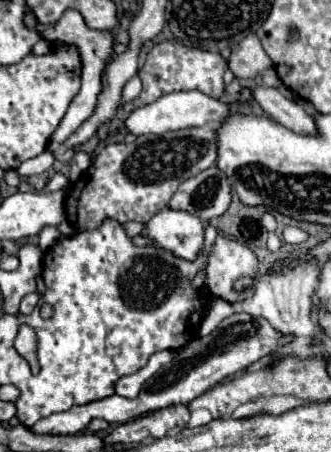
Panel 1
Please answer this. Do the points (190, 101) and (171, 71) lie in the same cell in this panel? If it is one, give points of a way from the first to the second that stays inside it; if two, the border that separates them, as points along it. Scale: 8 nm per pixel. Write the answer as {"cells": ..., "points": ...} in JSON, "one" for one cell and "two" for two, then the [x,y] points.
{"cells":"two","points":[[130,113],[135,108],[152,104],[161,96],[172,94],[173,92],[198,90],[207,96],[211,96],[211,98],[221,99]]}

